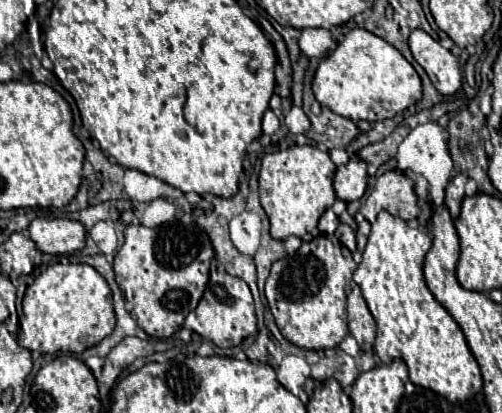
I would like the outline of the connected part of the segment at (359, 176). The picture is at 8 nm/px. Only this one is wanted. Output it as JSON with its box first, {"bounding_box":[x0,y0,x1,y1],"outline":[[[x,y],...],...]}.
{"bounding_box":[333,158,367,202],"outline":[[[351,158],[349,164],[339,166],[333,188],[337,198],[343,202],[359,200],[367,188],[367,164],[359,158]]]}

